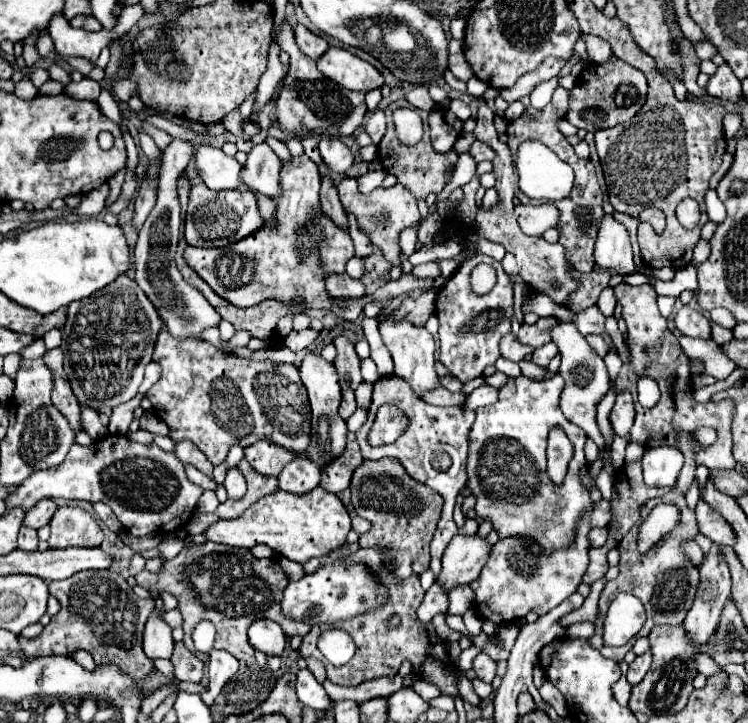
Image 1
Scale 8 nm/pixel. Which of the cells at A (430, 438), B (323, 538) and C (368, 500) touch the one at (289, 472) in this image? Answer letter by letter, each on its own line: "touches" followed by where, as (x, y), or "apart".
A: apart
B: touches (298, 494)
C: apart

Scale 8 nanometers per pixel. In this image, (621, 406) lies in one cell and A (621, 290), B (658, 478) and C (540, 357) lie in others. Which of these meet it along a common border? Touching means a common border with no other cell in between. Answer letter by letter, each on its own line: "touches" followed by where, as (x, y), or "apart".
A: touches (633, 407)
B: apart
C: apart

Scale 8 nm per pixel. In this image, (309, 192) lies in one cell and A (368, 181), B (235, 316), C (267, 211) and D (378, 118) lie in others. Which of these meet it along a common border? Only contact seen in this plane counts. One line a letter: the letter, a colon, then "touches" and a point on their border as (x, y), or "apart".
A: apart
B: touches (221, 296)
C: touches (275, 216)
D: apart

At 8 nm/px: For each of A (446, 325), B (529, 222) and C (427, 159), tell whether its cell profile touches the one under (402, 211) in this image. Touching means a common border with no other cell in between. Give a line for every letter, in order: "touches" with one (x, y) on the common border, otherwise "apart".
A: apart
B: apart
C: touches (409, 189)

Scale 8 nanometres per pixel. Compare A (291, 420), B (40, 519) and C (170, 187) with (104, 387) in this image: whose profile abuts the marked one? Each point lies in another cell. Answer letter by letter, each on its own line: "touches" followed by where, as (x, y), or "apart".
A: touches (155, 342)
B: apart
C: touches (150, 302)

